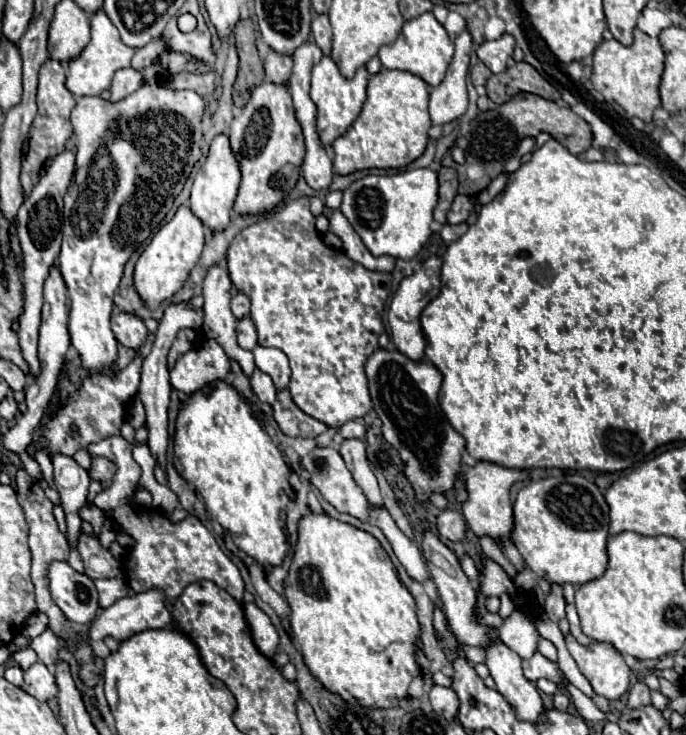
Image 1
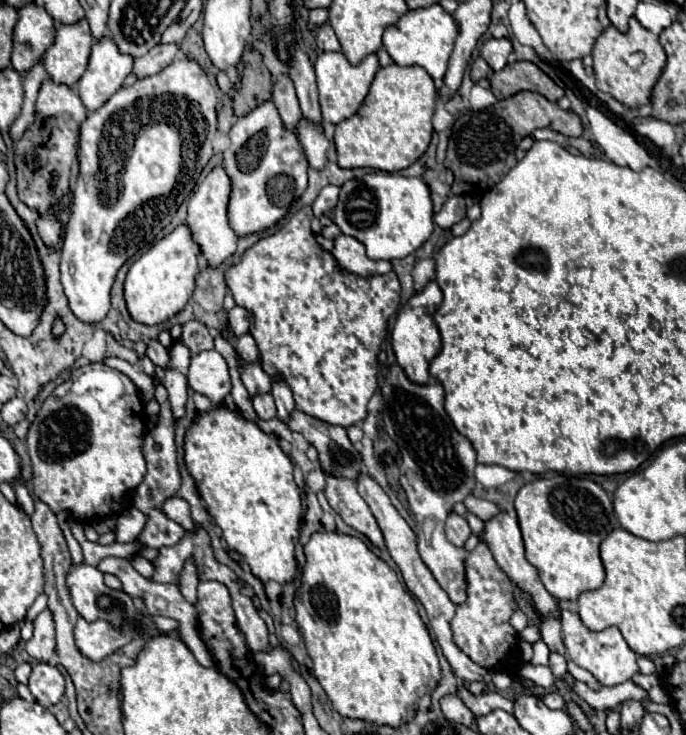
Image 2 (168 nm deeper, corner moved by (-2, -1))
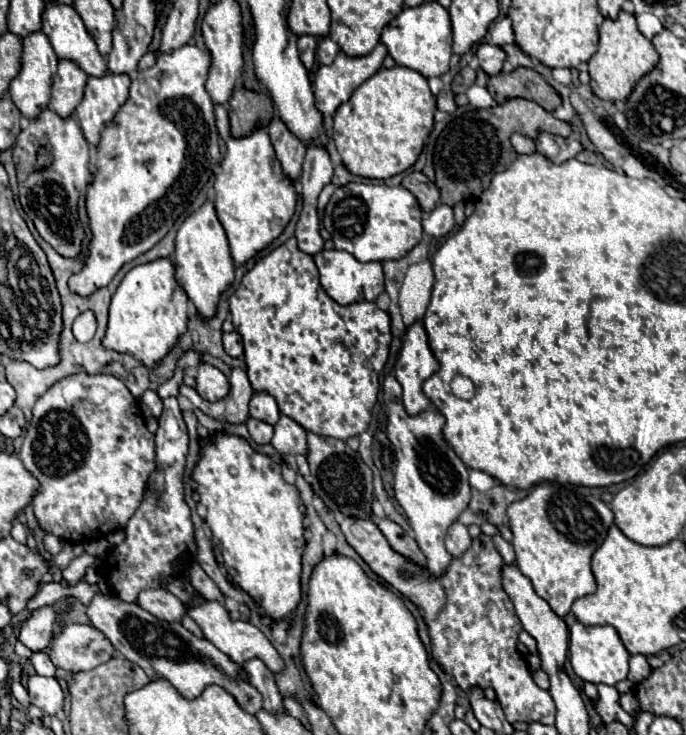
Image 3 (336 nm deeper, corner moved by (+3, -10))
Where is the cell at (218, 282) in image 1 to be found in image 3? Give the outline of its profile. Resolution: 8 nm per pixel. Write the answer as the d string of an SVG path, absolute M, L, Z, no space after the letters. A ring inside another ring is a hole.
M262 392L262 394L252 396L252 400L250 400L250 416L274 426L278 422L278 418L280 418L280 410L278 410L276 400L272 396L268 396L266 392Z

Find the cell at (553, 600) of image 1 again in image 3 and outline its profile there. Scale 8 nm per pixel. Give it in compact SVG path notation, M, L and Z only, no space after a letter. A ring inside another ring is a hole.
M574 622L570 626L570 664L574 668L574 672L592 684L610 684L614 686L616 682L624 680L628 674L628 650L624 648L618 632L614 626L586 626L582 622Z

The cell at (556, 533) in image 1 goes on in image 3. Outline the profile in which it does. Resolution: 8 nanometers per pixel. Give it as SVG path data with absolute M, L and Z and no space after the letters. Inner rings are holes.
M538 484L526 498L508 506L508 520L510 530L514 534L512 546L516 552L518 570L532 582L534 592L540 598L544 598L560 618L564 618L570 612L570 606L576 598L596 592L596 580L590 570L590 558L596 552L596 548L604 542L608 528L614 524L614 514L602 500L594 496L582 496L568 486Z

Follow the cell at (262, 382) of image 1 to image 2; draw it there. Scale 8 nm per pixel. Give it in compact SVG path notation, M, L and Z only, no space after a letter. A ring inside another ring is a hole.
M257 393L257 395L253 395L253 407L255 407L255 411L257 411L257 415L261 419L271 419L277 413L271 393Z

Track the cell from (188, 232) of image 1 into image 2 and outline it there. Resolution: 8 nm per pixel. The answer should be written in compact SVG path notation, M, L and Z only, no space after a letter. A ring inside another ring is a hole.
M185 223L175 227L145 255L141 255L131 265L125 279L125 301L133 319L145 325L157 325L179 313L193 293L195 275L199 273L199 255L201 247Z

